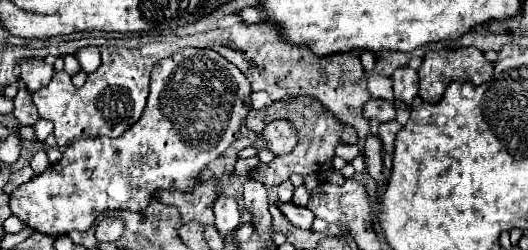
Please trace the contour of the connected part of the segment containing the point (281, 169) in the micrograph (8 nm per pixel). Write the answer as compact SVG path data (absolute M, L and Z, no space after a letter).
M297 96L289 102L277 102L271 108L279 108L279 110L271 110L271 118L267 114L267 108L255 110L253 114L253 122L255 124L267 124L275 118L289 118L297 130L299 130L299 144L293 148L293 152L285 154L285 156L277 156L277 160L273 160L271 164L259 164L255 170L251 170L251 178L263 182L265 186L271 184L281 184L289 178L289 174L315 174L315 172L325 172L331 168L331 160L333 160L333 148L339 142L347 142L347 144L357 144L357 134L353 130L353 126L339 122L335 116L331 116L327 112L327 108L323 108L315 98L309 96Z

